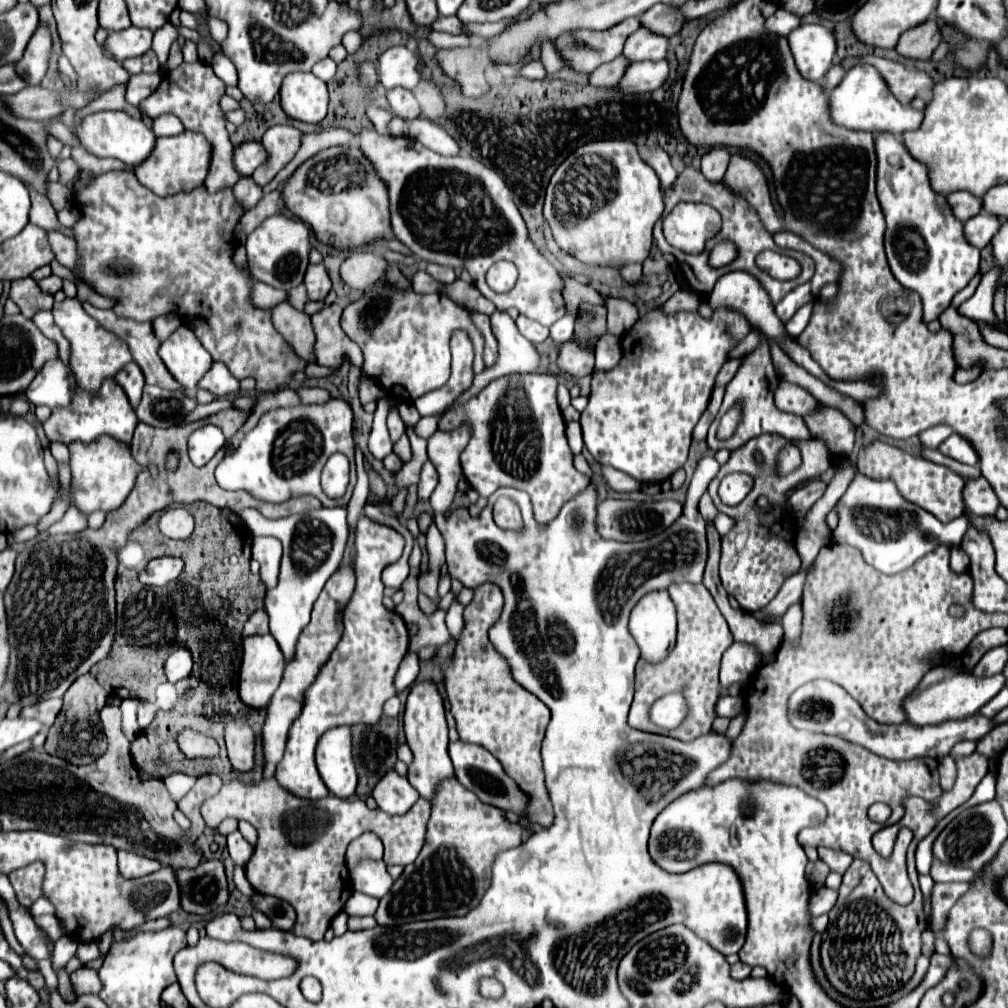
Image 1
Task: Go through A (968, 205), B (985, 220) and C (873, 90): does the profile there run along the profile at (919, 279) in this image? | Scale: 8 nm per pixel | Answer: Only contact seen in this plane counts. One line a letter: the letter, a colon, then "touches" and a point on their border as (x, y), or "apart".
A: touches (951, 210)
B: touches (967, 239)
C: touches (887, 132)

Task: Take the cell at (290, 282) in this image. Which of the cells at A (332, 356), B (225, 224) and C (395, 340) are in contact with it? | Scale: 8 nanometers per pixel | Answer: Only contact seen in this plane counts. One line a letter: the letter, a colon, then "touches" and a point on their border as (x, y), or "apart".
A: apart
B: touches (250, 272)
C: apart

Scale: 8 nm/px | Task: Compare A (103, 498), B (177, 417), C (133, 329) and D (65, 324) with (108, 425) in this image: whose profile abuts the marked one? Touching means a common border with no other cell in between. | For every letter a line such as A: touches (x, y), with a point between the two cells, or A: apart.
A: touches (98, 436)
B: touches (136, 414)
C: apart
D: touches (87, 389)

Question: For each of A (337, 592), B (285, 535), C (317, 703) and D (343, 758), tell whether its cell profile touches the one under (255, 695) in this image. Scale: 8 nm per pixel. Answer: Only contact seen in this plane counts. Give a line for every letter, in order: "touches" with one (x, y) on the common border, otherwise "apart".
A: touches (277, 686)
B: touches (279, 646)
C: apart
D: apart

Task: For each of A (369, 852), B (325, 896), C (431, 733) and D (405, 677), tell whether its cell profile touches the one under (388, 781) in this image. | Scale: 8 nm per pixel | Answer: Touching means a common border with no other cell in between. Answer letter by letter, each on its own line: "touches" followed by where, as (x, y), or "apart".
A: apart
B: touches (397, 813)
C: touches (412, 786)
D: apart

